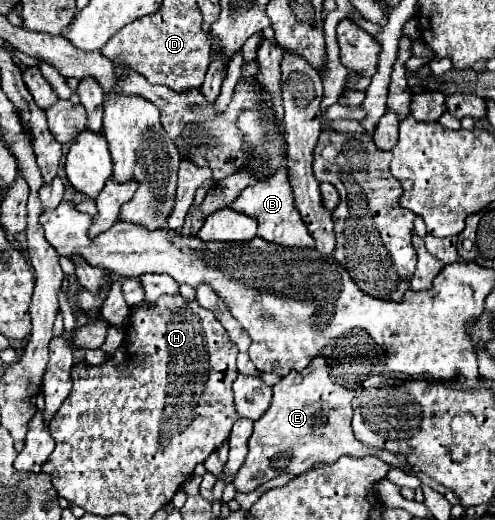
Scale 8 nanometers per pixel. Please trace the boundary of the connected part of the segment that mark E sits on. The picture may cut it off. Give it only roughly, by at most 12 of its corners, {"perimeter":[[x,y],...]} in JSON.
{"perimeter":[[323,354],[273,386],[233,484],[251,492],[363,446]]}

